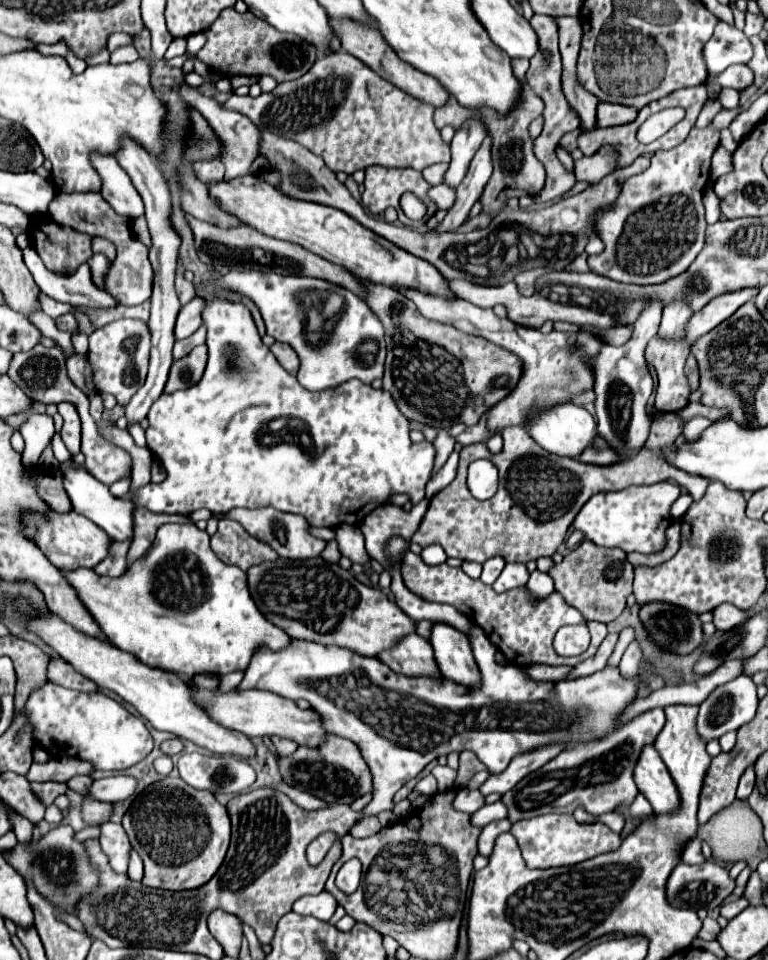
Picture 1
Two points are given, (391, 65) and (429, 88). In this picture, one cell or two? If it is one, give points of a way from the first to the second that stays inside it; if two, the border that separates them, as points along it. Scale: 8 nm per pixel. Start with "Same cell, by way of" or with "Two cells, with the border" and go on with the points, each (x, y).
Same cell, by way of (424, 93)

